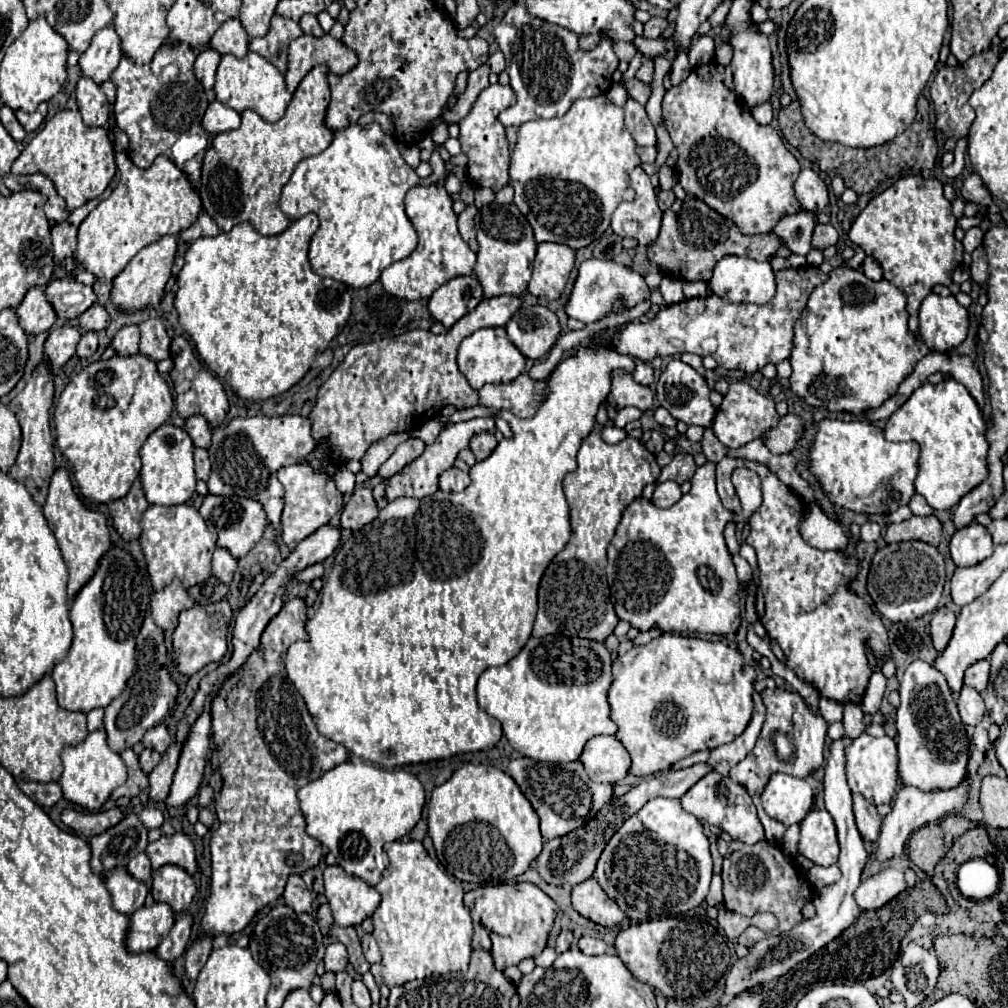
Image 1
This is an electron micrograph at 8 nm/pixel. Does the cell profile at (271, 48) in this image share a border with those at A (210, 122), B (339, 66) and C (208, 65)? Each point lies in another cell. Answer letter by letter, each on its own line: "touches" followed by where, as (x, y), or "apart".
A: apart
B: touches (287, 52)
C: apart

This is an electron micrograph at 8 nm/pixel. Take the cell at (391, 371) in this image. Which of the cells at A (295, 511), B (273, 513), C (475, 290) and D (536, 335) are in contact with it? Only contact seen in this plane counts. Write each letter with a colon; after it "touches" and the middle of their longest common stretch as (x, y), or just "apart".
A: touches (312, 467)
B: touches (311, 432)
C: touches (467, 313)
D: touches (512, 315)

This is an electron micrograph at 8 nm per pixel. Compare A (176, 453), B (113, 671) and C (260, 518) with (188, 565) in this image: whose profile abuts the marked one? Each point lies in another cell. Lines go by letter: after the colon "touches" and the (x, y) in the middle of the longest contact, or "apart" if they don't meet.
A: touches (170, 505)
B: touches (149, 581)
C: touches (208, 527)

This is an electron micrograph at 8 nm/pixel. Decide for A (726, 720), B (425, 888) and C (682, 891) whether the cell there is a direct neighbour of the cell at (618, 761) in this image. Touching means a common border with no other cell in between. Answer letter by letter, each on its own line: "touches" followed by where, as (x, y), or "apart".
A: touches (627, 751)
B: apart
C: apart

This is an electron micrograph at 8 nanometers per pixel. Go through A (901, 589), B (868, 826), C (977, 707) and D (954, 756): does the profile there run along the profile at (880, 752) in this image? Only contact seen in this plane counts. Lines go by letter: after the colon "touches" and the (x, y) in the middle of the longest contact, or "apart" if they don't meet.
A: apart
B: touches (865, 798)
C: apart
D: touches (897, 759)

